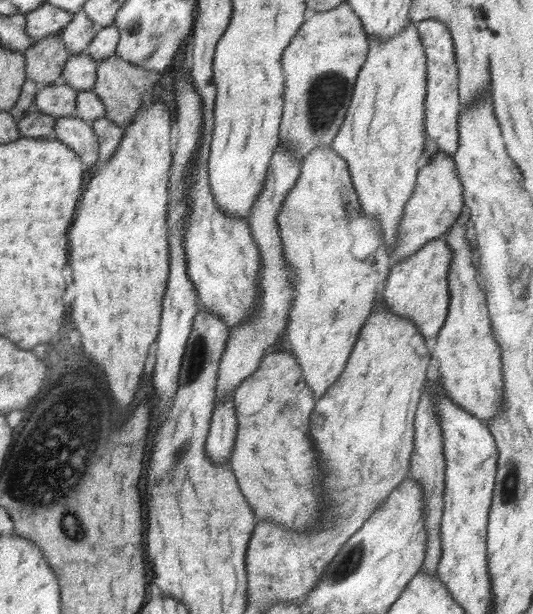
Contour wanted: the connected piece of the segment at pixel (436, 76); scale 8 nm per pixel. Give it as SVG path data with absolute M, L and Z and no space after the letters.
M437 19L418 22L416 27L426 56L425 133L433 149L453 158L459 144L457 123L459 123L461 105L458 95L458 68L452 34L445 23Z

